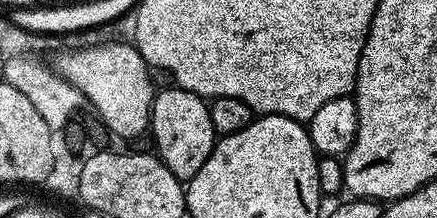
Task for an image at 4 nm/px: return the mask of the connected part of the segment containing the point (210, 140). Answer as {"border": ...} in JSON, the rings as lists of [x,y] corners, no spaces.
{"border":[[[170,86],[164,92],[154,93],[151,106],[149,136],[155,139],[154,151],[163,165],[184,182],[192,180],[205,166],[209,154],[215,149],[217,139],[213,130],[213,122],[209,122],[208,101],[204,97],[186,92],[184,88]]]}

